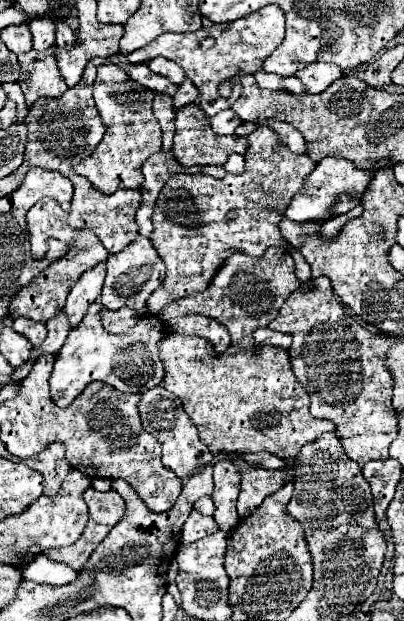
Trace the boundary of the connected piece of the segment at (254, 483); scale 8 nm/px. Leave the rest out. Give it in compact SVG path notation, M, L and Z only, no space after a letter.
M245 465L243 485L241 485L241 493L237 499L239 519L245 519L247 515L251 515L257 509L257 505L281 485L285 485L285 479L281 479L277 471L269 473L267 469L253 469Z

